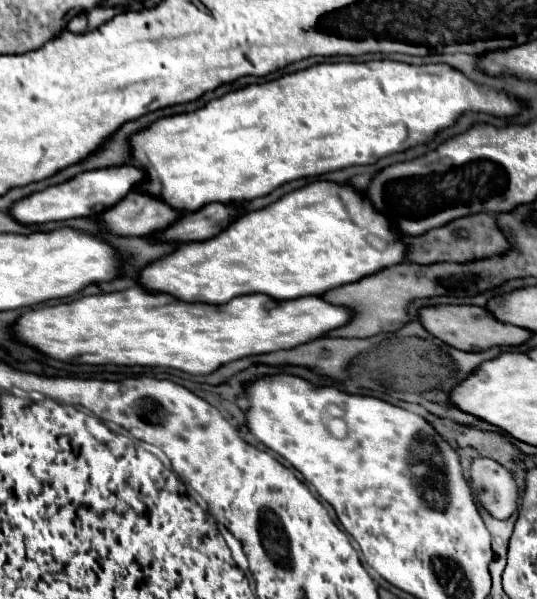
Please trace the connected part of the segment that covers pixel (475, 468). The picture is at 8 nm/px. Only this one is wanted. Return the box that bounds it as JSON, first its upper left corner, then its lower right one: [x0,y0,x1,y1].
[470,458,518,520]

